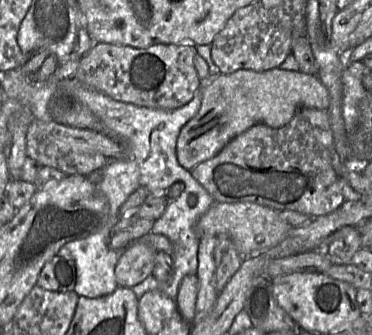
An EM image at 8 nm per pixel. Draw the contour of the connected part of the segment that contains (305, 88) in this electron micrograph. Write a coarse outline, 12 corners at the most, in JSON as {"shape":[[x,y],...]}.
{"shape":[[274,68],[203,87],[176,155],[191,171],[256,125],[327,110],[317,76]]}

